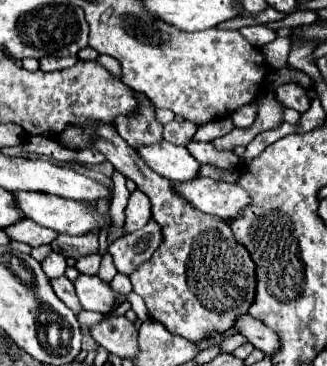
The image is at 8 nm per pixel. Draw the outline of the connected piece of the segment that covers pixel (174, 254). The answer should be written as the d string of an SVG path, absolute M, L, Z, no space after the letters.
M67 125L61 137L57 137L57 143L67 149L93 149L103 153L117 171L133 179L151 199L153 217L163 227L163 243L149 261L141 263L137 271L129 275L129 279L133 291L143 297L153 319L167 325L171 333L201 341L213 331L231 329L235 317L247 313L255 299L255 265L247 249L233 239L223 219L199 213L193 205L187 205L183 197L175 197L175 193L171 193L171 181L155 175L143 159L135 157L135 149L131 149L111 125Z

